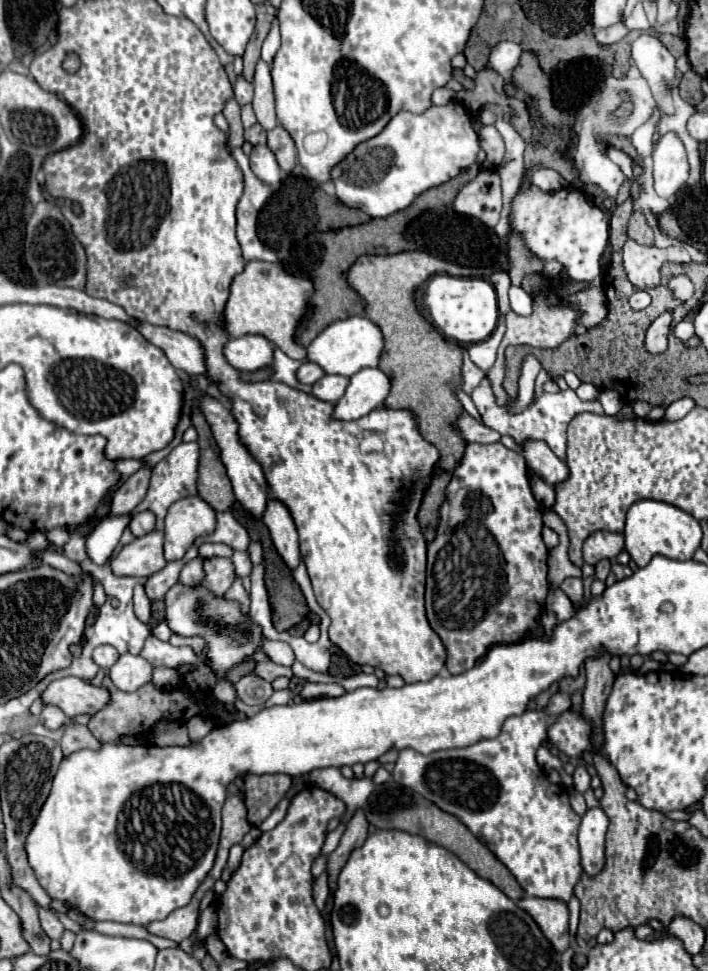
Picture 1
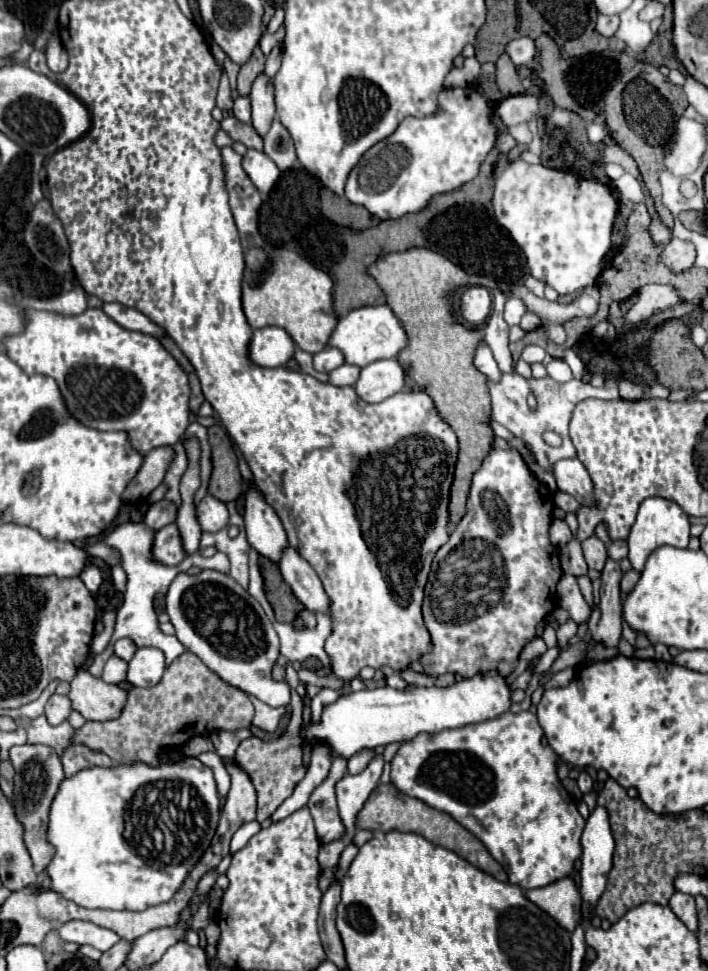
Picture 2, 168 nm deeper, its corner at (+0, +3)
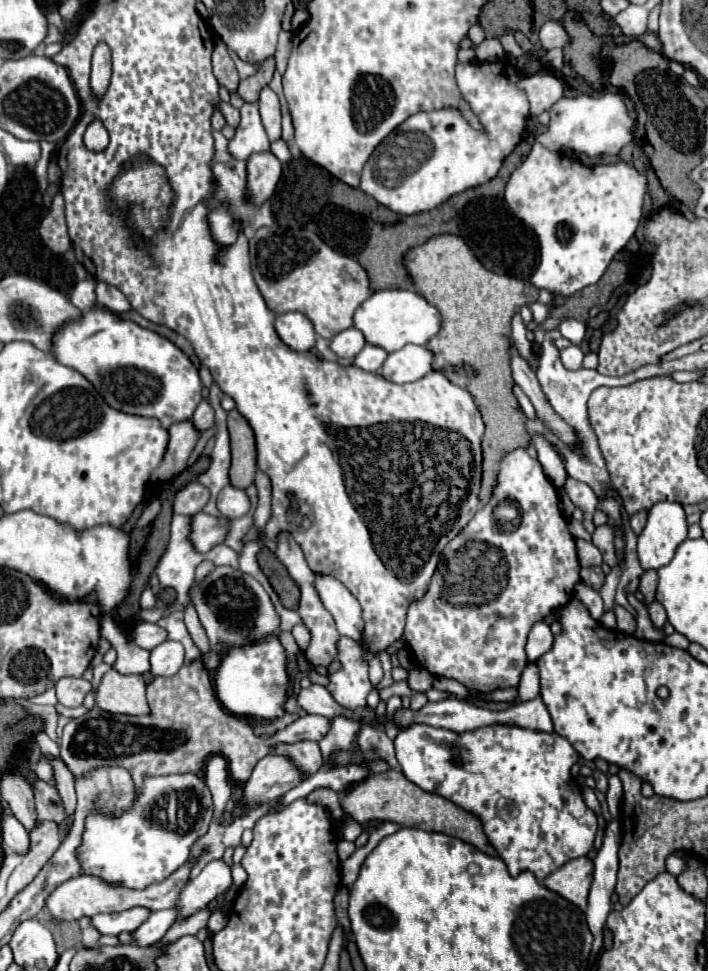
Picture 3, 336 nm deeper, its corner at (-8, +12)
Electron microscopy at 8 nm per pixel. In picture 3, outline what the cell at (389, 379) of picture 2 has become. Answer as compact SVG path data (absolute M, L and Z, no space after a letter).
M407 344L405 348L391 352L381 368L381 376L395 384L415 382L433 370L433 352L427 346Z

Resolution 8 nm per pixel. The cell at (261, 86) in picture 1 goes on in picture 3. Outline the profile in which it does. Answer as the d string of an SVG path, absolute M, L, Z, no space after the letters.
M263 88L257 106L259 106L259 112L261 112L263 126L269 134L269 140L271 142L279 140L282 134L282 114L277 94L271 88Z

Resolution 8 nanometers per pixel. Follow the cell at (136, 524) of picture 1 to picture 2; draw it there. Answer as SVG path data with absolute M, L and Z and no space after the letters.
M157 501L149 507L149 511L143 517L143 525L151 531L159 531L167 523L173 523L177 517L177 507L171 501Z

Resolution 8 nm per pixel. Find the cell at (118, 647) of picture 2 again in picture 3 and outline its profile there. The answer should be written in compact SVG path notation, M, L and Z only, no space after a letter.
M139 622L133 630L133 640L137 646L145 648L145 650L153 650L155 646L159 646L161 642L167 640L167 630L151 624L151 622Z

